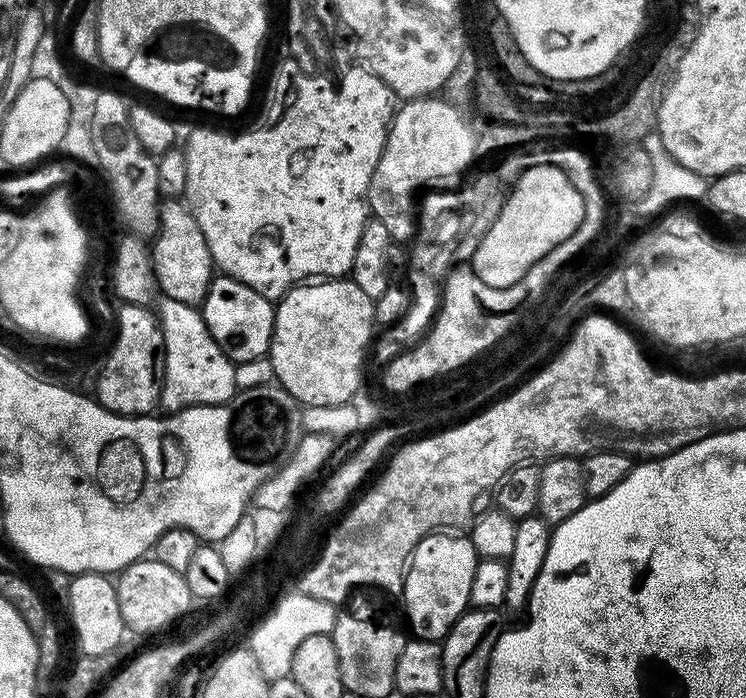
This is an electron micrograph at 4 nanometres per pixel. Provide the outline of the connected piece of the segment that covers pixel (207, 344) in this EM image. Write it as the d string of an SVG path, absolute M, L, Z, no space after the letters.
M163 297L159 304L160 308L156 312L160 332L163 334L159 403L161 409L171 414L198 405L229 403L238 390L235 365L209 334L203 313L193 305L168 297Z

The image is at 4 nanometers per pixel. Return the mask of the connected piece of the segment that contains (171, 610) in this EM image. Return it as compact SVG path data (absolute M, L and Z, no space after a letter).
M141 558L128 565L115 577L118 606L122 610L125 629L136 632L160 632L188 612L194 599L188 589L185 573L170 570L154 558Z

